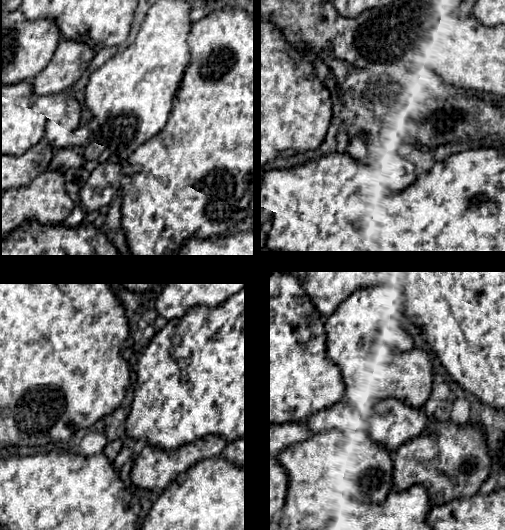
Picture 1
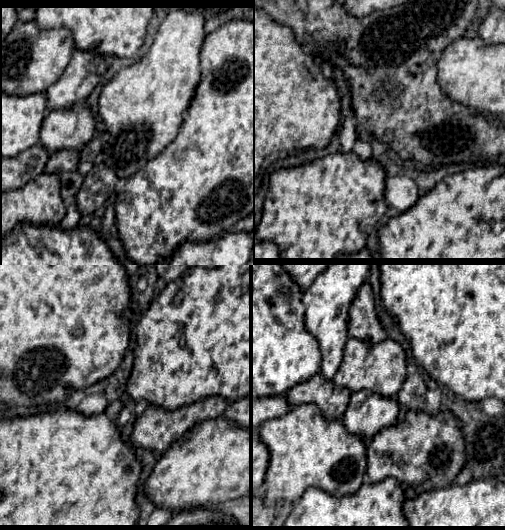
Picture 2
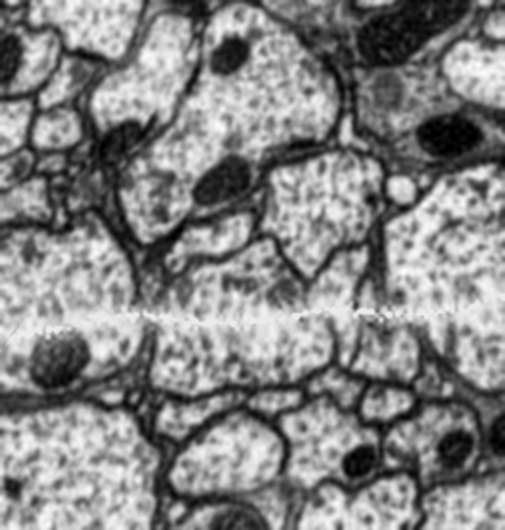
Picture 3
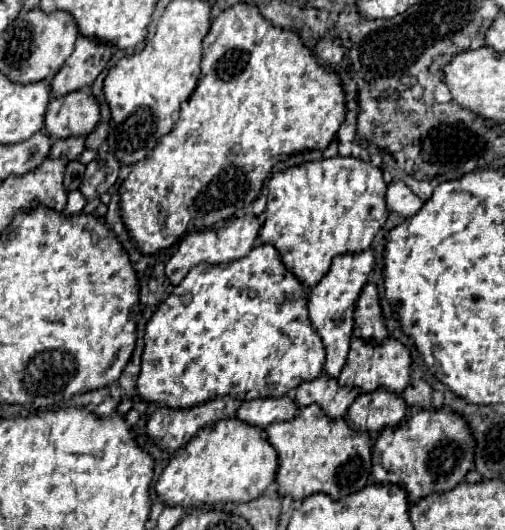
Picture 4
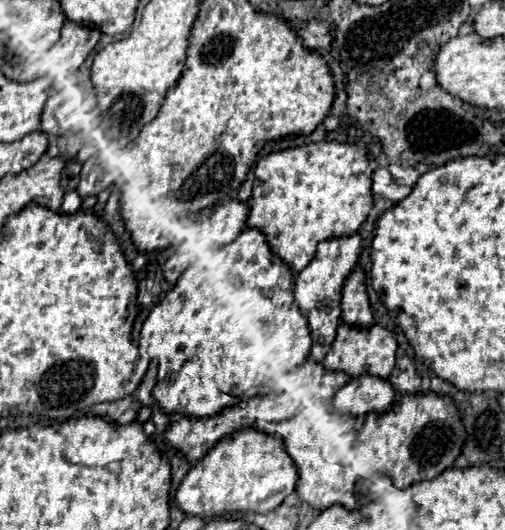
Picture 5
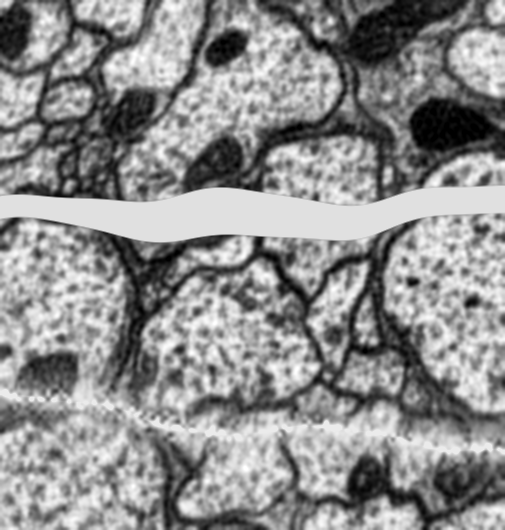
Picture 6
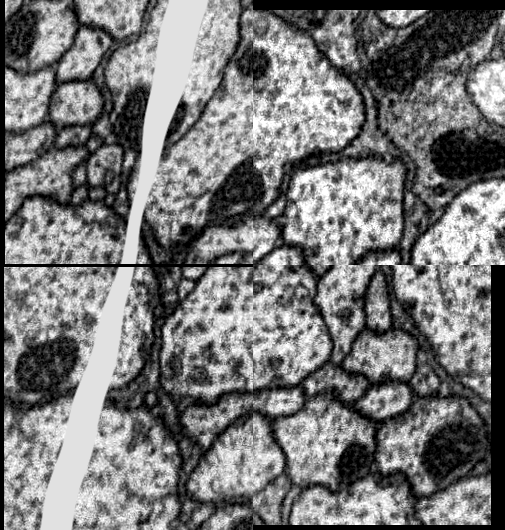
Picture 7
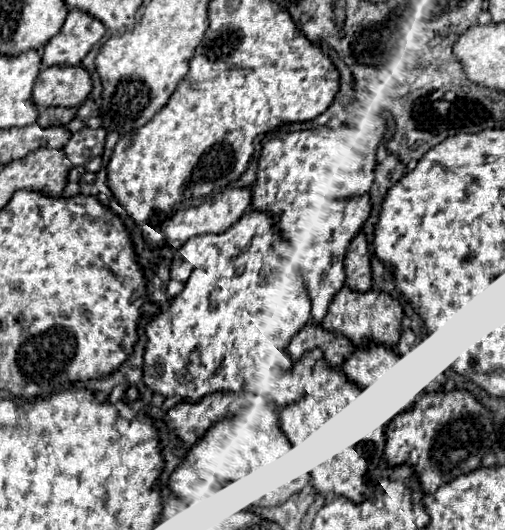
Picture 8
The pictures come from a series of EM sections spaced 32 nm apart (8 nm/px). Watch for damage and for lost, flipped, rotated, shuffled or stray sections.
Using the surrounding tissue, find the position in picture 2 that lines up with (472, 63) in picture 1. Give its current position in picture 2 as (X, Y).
(473, 83)

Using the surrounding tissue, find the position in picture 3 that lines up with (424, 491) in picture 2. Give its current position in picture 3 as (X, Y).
(437, 484)

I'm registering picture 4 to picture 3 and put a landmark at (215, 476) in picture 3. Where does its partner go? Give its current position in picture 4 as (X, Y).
(202, 488)

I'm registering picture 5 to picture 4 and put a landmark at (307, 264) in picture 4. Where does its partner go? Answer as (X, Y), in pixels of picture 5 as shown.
(291, 252)

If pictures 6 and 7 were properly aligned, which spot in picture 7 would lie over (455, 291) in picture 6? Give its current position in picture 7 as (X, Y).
(463, 283)

